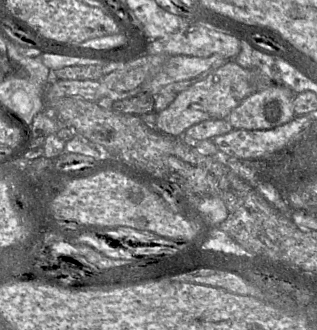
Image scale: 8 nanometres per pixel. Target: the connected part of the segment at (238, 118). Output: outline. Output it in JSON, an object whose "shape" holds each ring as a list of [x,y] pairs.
{"shape":[[[274,85],[243,99],[227,119],[234,129],[271,129],[295,117],[295,93],[284,85]]]}

